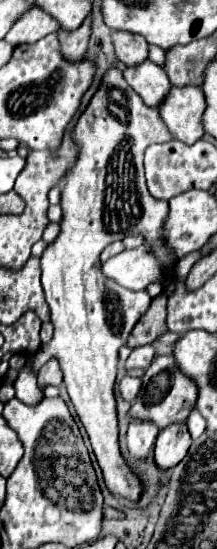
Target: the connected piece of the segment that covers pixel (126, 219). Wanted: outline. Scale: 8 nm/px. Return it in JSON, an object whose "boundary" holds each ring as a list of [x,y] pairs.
{"boundary":[[[113,68],[113,70],[107,72],[107,76],[103,78],[103,84],[101,84],[101,88],[99,88],[99,92],[93,96],[91,104],[89,104],[87,110],[81,114],[81,118],[79,118],[79,122],[77,122],[77,126],[75,126],[75,130],[73,130],[73,138],[75,138],[77,144],[81,144],[81,148],[79,148],[77,162],[71,166],[71,170],[69,170],[67,176],[63,178],[63,192],[61,192],[63,222],[61,222],[61,234],[57,236],[57,240],[55,240],[53,244],[47,246],[47,250],[45,250],[43,256],[41,256],[41,270],[43,270],[41,282],[43,282],[43,290],[45,290],[45,300],[47,300],[47,304],[49,304],[51,322],[53,322],[53,326],[55,326],[55,334],[53,334],[51,342],[45,344],[45,346],[41,346],[41,350],[35,354],[35,358],[33,358],[33,370],[37,372],[37,368],[41,368],[41,364],[49,362],[51,358],[57,358],[57,360],[59,360],[59,366],[61,366],[61,370],[63,370],[63,382],[65,382],[65,386],[67,386],[69,398],[71,398],[71,402],[73,402],[73,406],[75,406],[75,412],[77,412],[81,424],[83,424],[85,430],[87,430],[87,436],[89,436],[89,440],[91,440],[95,458],[97,458],[97,462],[99,462],[99,468],[101,468],[101,472],[103,472],[103,480],[105,480],[109,492],[111,492],[113,496],[121,496],[121,498],[127,498],[127,500],[131,500],[131,502],[137,502],[137,500],[141,498],[141,494],[143,494],[143,482],[141,482],[141,480],[137,478],[137,474],[127,466],[127,462],[125,462],[125,458],[123,458],[123,454],[121,454],[121,450],[119,450],[119,424],[117,424],[117,404],[115,404],[115,390],[113,390],[113,386],[115,386],[115,376],[117,376],[117,352],[119,352],[119,348],[127,342],[127,336],[131,334],[131,330],[133,330],[133,326],[139,322],[139,318],[147,312],[147,308],[149,308],[149,304],[151,304],[151,298],[127,298],[127,288],[121,288],[117,282],[109,282],[109,278],[101,272],[99,254],[103,252],[103,248],[105,248],[109,242],[123,240],[123,238],[129,236],[129,234],[143,234],[144,244],[148,243],[146,246],[148,246],[152,252],[154,250],[154,255],[157,256],[163,264],[170,264],[174,261],[174,256],[172,256],[173,251],[163,242],[163,238],[159,238],[159,234],[163,234],[163,220],[165,220],[165,216],[167,216],[167,212],[169,212],[169,204],[167,204],[165,200],[155,200],[155,198],[149,196],[147,184],[145,184],[145,174],[143,174],[143,152],[145,152],[145,148],[147,148],[149,144],[157,144],[157,142],[169,142],[169,140],[173,140],[173,134],[165,128],[165,122],[161,120],[157,108],[145,106],[143,100],[133,92],[133,88],[129,88],[129,84],[125,82],[123,74],[121,74],[117,68]]]}

